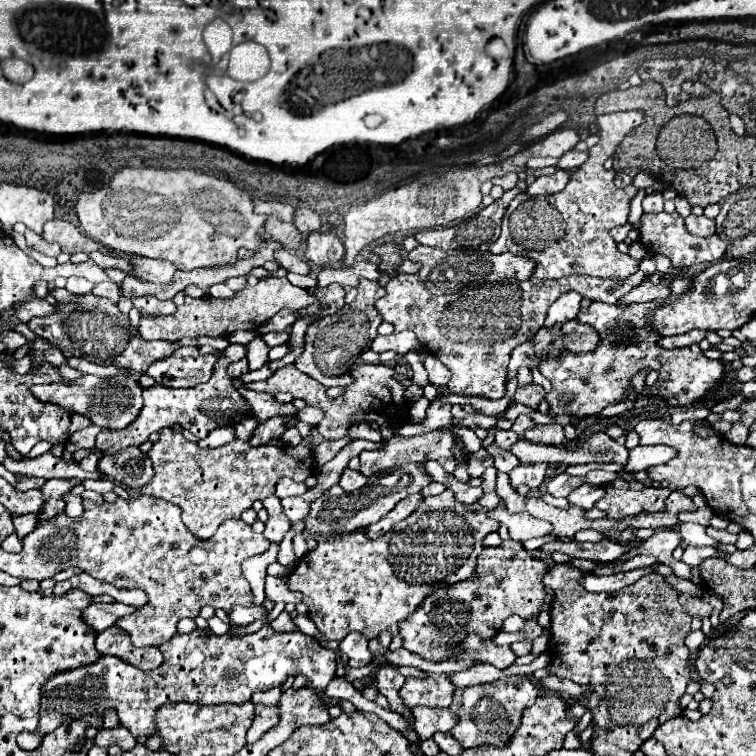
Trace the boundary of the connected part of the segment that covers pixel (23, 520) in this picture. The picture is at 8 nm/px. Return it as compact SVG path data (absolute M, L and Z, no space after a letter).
M37 514L35 516L17 516L13 518L13 524L15 524L15 534L21 538L25 538L29 532L35 530L37 526Z

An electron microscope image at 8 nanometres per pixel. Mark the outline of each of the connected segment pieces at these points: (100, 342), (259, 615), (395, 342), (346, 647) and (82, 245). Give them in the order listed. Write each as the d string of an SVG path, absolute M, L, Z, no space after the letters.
M85 294L77 302L59 302L57 312L49 318L31 318L29 328L45 338L51 344L57 344L65 350L65 356L81 356L95 364L115 364L121 368L131 368L137 372L145 372L153 360L161 360L175 352L177 344L161 342L145 342L131 328L129 318L119 312L117 304L107 298L97 298L93 294Z
M251 604L251 606L237 606L233 608L233 612L229 614L233 624L249 624L253 620L263 620L265 618L265 606L263 604Z
M403 330L403 332L393 332L389 336L377 336L371 342L371 350L375 352L385 352L385 350L395 350L399 356L405 356L407 352L413 352L419 346L419 340L415 332Z
M353 632L353 634L347 634L345 640L339 644L339 650L341 654L347 658L347 664L353 666L353 668L361 668L361 666L367 666L373 658L369 646L367 646L367 638Z
M59 218L45 222L41 236L47 242L57 242L63 248L63 252L67 252L67 254L75 254L75 252L87 252L89 254L93 250L103 248L101 244L97 244L95 240L85 236L79 228L75 228L71 222L65 222Z

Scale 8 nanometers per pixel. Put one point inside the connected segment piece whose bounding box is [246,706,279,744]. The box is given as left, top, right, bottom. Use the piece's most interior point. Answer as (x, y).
(264, 718)

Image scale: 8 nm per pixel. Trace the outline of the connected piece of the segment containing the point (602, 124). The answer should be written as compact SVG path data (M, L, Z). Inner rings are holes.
M639 110L613 112L613 114L599 116L597 118L597 124L601 130L599 142L589 150L589 160L573 172L565 190L561 190L559 194L549 194L549 196L529 196L527 192L519 192L507 206L507 212L503 216L501 236L489 246L489 252L491 254L511 252L511 254L535 260L537 266L533 270L533 278L561 278L571 274L587 274L587 276L599 276L607 280L625 280L627 276L631 276L637 270L639 262L635 262L629 254L621 254L617 250L617 242L611 238L609 228L627 224L629 202L639 192L639 188L635 188L633 184L625 188L617 188L613 182L615 170L605 170L603 162L611 156L611 152L615 152L623 136L641 124L641 120L643 120L643 112Z

